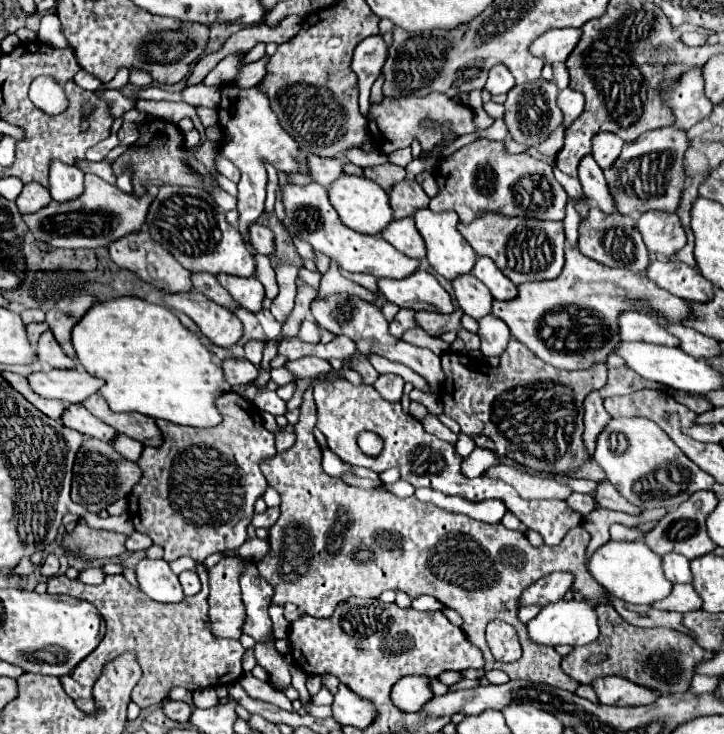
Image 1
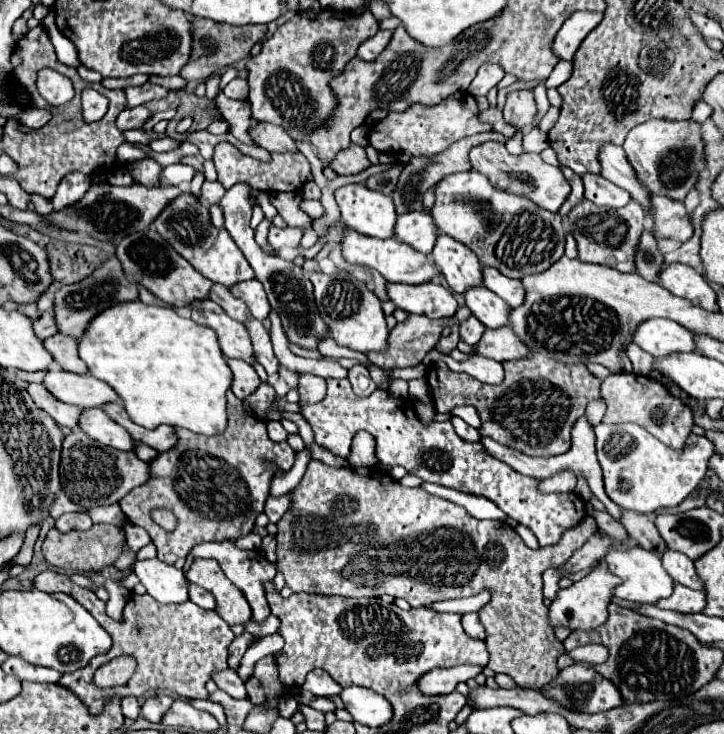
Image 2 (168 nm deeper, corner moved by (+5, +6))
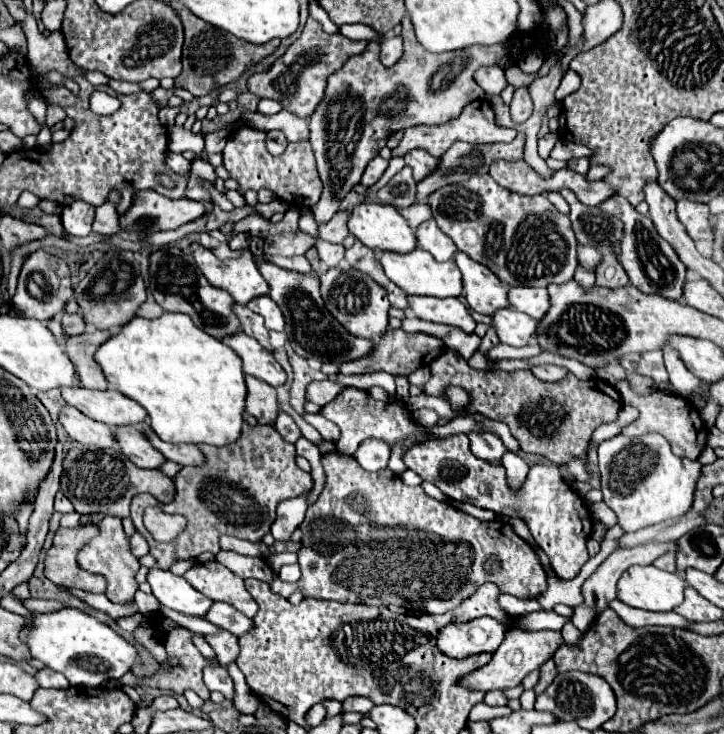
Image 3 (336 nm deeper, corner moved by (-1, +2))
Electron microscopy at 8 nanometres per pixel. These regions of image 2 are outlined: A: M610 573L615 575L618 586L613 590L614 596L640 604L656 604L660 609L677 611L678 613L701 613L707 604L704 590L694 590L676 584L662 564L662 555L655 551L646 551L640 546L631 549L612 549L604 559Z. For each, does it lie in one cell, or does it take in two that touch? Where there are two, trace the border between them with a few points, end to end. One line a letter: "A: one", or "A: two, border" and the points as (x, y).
A: two, border (676, 584), (670, 595), (655, 603)

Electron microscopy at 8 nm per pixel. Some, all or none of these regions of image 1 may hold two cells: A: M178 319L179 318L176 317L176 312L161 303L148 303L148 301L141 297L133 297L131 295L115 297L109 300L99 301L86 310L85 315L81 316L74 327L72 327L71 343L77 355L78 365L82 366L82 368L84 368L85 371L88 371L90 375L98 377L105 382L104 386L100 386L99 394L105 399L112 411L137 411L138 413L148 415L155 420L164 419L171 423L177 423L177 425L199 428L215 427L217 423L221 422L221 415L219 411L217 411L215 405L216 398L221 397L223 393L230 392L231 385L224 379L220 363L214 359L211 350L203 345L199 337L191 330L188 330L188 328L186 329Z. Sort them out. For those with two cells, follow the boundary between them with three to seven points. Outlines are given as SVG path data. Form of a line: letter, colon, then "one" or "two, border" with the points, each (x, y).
A: one

